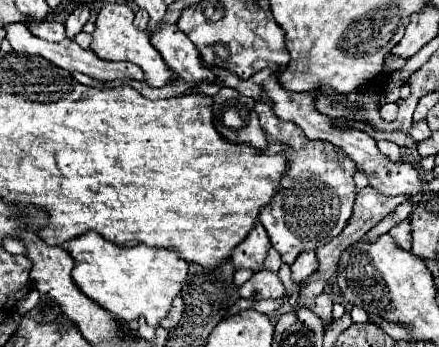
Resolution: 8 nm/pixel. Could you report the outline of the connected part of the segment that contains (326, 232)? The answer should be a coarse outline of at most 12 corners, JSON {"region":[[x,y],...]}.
{"region":[[266,99],[266,153],[288,169],[260,211],[290,265],[346,227],[356,163],[306,139]]}

